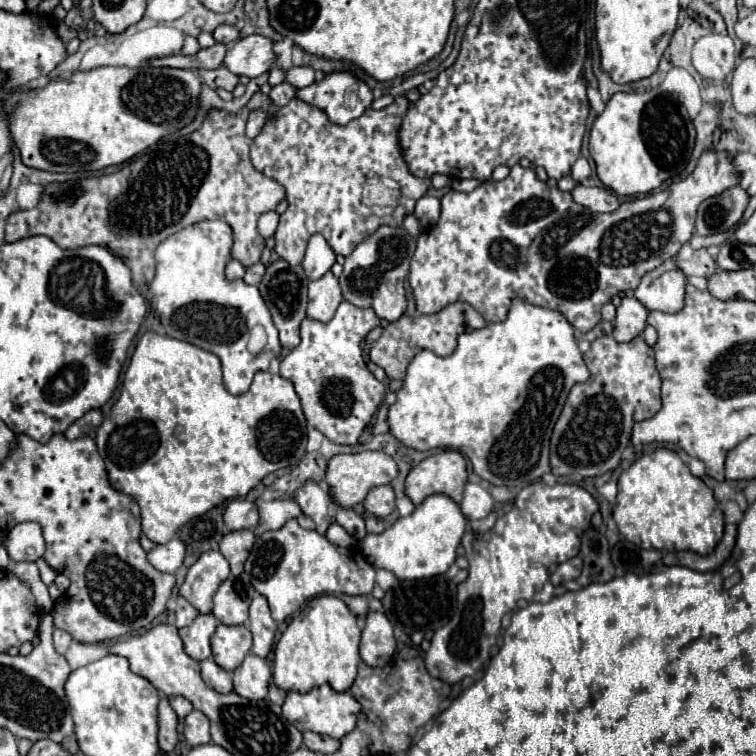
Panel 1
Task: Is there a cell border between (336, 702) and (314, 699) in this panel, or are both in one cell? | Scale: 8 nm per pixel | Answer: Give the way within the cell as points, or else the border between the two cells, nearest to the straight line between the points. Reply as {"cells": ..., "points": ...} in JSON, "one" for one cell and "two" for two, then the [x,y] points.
{"cells":"one","points":[[316,707]]}

